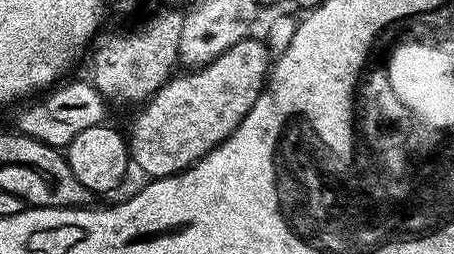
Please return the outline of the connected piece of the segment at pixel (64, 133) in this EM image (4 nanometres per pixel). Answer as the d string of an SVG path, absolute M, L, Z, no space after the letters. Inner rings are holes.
M88 79L73 80L70 84L65 83L58 83L48 89L40 98L26 103L24 105L26 108L17 116L16 131L23 136L30 136L39 142L49 144L55 149L65 150L75 138L75 134L83 134L83 130L87 130L91 126L106 123L107 101L94 84Z

